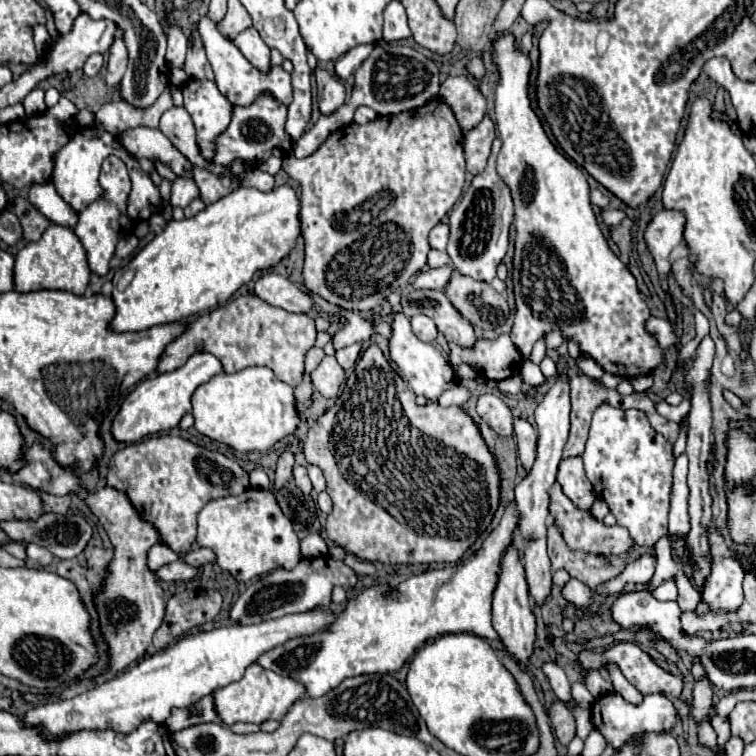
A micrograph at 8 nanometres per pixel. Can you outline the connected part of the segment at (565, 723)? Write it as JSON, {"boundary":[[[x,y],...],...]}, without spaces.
{"boundary":[[[557,701],[557,703],[551,707],[549,717],[551,717],[551,725],[553,725],[553,729],[555,729],[557,739],[559,739],[563,745],[569,745],[571,739],[575,737],[575,731],[577,731],[575,715],[563,705],[563,701]]]}

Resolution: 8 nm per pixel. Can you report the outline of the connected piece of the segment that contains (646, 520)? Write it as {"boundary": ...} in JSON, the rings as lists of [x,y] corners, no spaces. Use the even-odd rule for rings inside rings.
{"boundary":[[[601,405],[593,415],[589,441],[581,457],[595,495],[607,503],[617,525],[629,531],[637,547],[651,549],[661,537],[667,537],[675,465],[673,445],[649,425],[645,413]]]}

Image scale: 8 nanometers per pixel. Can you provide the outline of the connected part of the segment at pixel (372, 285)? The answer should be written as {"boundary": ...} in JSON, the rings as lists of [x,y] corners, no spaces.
{"boundary":[[[431,101],[429,105],[423,105],[417,111],[407,111],[407,113],[399,113],[399,115],[389,115],[389,117],[377,117],[375,121],[367,123],[367,125],[357,125],[357,123],[349,123],[347,127],[337,129],[335,133],[329,135],[329,139],[317,149],[317,153],[305,157],[305,159],[297,159],[293,155],[283,159],[283,171],[289,173],[289,177],[293,177],[295,181],[299,181],[301,185],[301,227],[303,227],[303,239],[305,239],[305,269],[303,269],[303,285],[311,291],[321,295],[323,299],[327,299],[329,303],[347,309],[347,311],[371,311],[373,307],[381,305],[383,299],[387,299],[387,295],[393,289],[399,289],[403,285],[409,283],[411,275],[419,273],[425,265],[427,265],[427,253],[429,253],[429,231],[441,223],[441,219],[453,209],[453,205],[457,203],[457,199],[461,197],[463,185],[465,185],[465,153],[463,153],[463,131],[453,115],[453,111],[437,101]]]}

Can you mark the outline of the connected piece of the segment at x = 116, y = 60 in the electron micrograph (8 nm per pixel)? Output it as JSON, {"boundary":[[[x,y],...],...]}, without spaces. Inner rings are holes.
{"boundary":[[[123,35],[115,37],[111,49],[109,49],[109,59],[107,59],[107,75],[105,75],[105,81],[109,85],[119,85],[121,83],[121,77],[125,73],[125,67],[127,67],[127,45],[123,41]]]}

